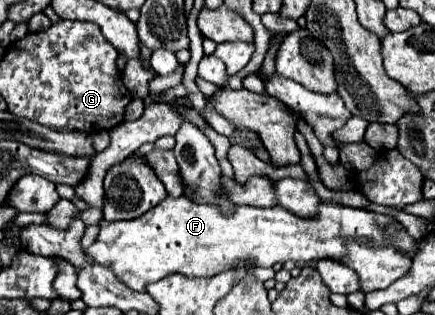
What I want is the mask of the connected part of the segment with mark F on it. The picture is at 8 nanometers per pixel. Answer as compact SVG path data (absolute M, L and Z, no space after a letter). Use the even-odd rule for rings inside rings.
M167 195L159 205L147 211L143 217L101 225L99 237L87 249L87 255L91 255L99 265L109 267L117 275L117 279L125 283L129 289L145 291L149 283L155 283L173 273L181 273L185 277L209 277L233 265L241 265L241 261L245 259L253 259L259 267L273 267L275 263L285 263L285 261L309 263L323 257L341 257L345 253L347 239L355 239L355 241L363 241L363 243L371 243L373 247L379 247L383 243L379 225L387 225L387 223L397 223L397 221L385 215L371 213L371 211L353 209L345 205L333 205L333 203L321 203L319 215L315 219L301 219L293 215L291 211L283 209L281 205L267 207L267 209L239 205L231 217L225 217L219 213L217 207L197 205L185 197L175 199Z

